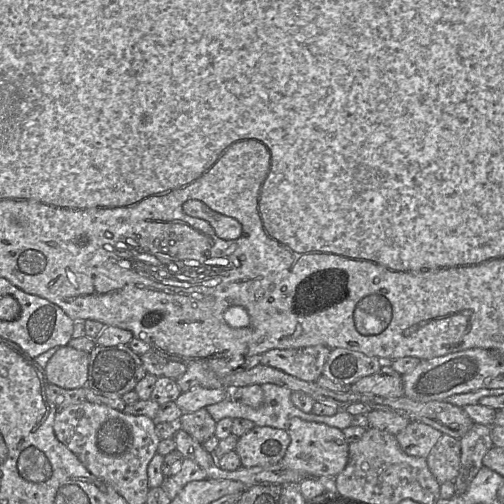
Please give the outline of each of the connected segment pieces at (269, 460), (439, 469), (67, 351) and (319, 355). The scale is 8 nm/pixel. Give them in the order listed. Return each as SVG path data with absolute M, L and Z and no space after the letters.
M255 426L238 438L235 452L241 466L269 466L281 462L290 444L284 429Z
M442 434L426 458L428 467L441 485L454 482L460 467L460 439Z
M65 345L56 350L43 371L48 383L75 389L86 386L88 368L89 353Z
M317 345L294 349L272 349L262 354L261 364L280 370L299 380L316 382L331 349Z

